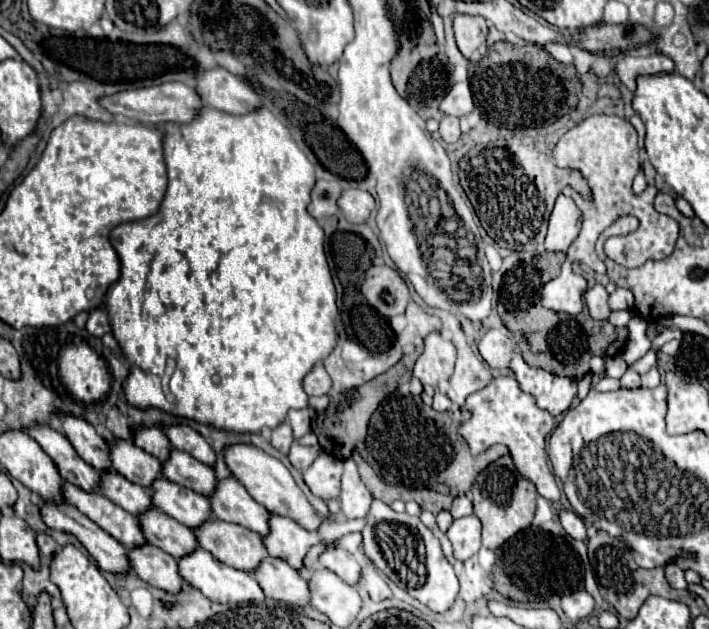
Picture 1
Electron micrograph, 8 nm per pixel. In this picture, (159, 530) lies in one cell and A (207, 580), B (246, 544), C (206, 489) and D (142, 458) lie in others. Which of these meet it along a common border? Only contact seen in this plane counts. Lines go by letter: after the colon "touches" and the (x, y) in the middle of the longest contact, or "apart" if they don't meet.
A: touches (188, 554)
B: touches (196, 538)
C: apart
D: apart

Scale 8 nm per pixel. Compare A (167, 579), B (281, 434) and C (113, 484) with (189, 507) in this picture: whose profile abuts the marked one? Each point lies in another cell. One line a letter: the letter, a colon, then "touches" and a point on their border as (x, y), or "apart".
A: apart
B: apart
C: touches (151, 497)

